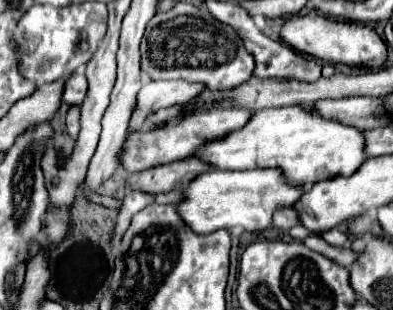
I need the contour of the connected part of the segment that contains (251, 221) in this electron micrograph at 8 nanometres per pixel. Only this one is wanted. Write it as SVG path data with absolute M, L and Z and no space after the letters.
M207 169L195 177L187 187L181 189L183 199L175 205L179 217L195 233L213 233L217 229L243 227L245 231L263 231L271 225L271 215L277 207L291 207L303 189L287 185L277 169L255 169L255 171L221 171Z

